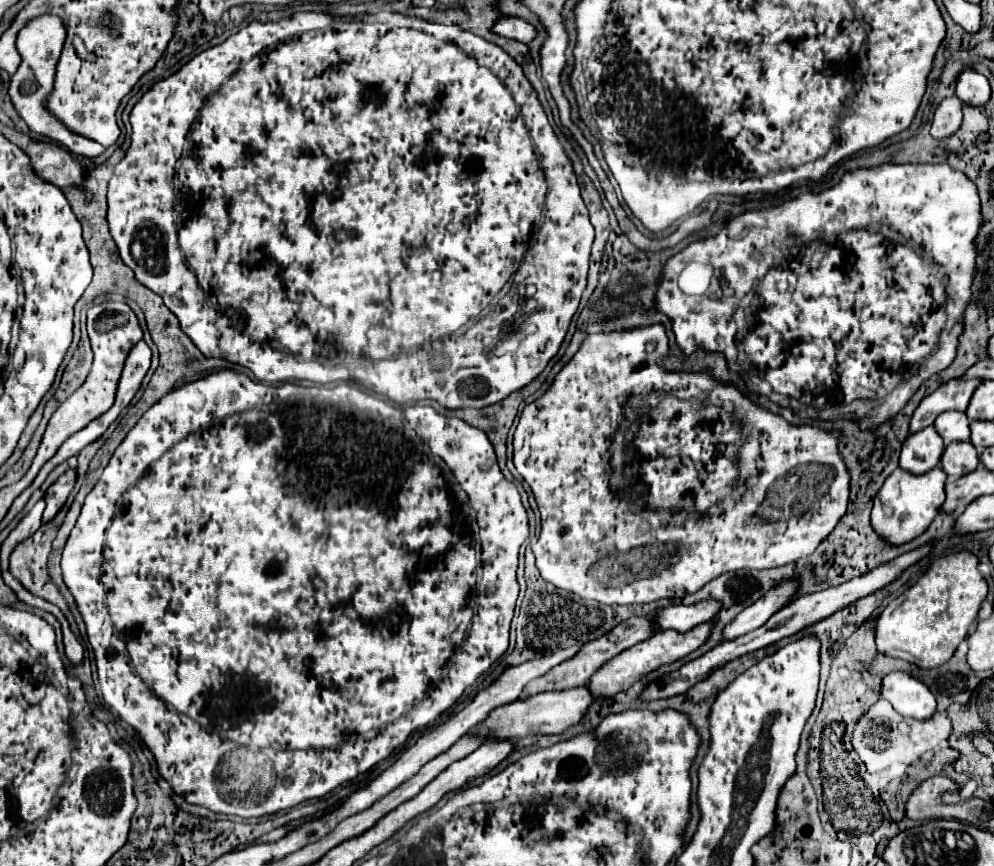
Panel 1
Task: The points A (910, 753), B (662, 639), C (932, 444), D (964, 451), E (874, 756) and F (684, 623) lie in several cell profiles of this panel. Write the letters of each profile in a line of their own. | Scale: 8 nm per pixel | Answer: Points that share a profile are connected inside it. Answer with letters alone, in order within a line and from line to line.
A E
B
C
D
F

